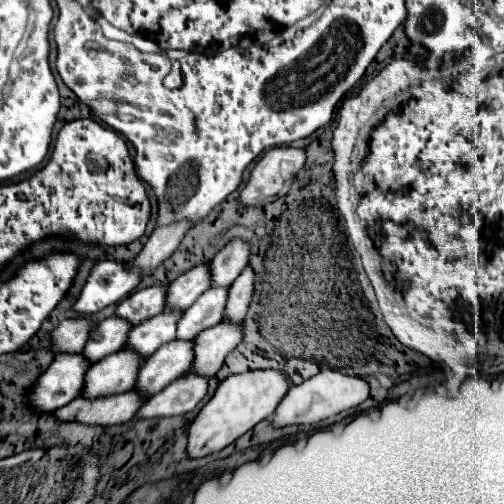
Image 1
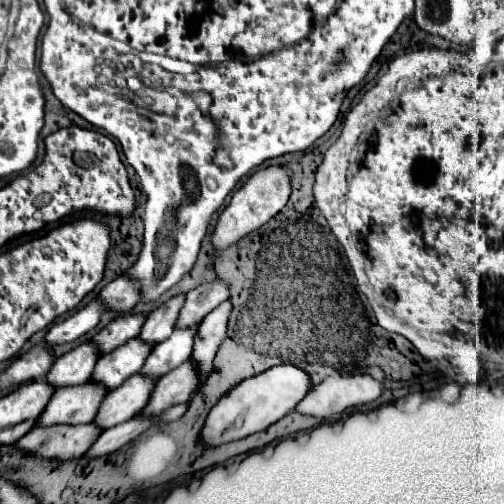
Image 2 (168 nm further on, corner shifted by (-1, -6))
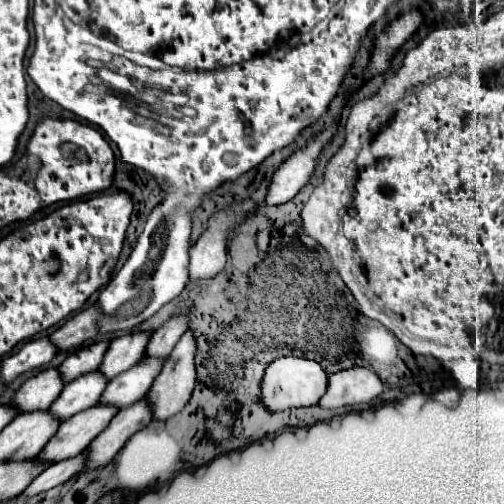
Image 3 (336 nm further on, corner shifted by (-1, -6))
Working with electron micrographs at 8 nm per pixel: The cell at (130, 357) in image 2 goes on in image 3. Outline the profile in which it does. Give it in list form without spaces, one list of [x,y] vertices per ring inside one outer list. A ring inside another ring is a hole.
[[[98,372],[84,374],[64,386],[62,394],[50,404],[48,412],[56,420],[64,422],[66,418],[72,418],[74,414],[78,414],[80,410],[94,406],[98,402],[100,394],[104,392],[106,384],[108,384],[108,380]]]

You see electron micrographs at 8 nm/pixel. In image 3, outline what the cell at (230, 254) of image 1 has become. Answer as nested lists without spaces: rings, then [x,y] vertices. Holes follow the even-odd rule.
[[[184,316],[170,318],[162,328],[158,328],[150,336],[144,358],[166,358],[184,332],[186,332],[186,318]]]

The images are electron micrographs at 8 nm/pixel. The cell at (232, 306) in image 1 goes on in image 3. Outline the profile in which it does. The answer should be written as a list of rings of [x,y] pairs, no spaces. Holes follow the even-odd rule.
[[[192,332],[182,334],[182,338],[174,346],[174,350],[168,356],[168,360],[164,362],[158,378],[152,382],[152,386],[146,394],[146,400],[150,402],[150,410],[152,410],[152,420],[166,420],[166,418],[178,414],[186,406],[186,402],[190,400],[192,390],[194,390],[194,380],[196,380],[194,350],[196,350],[196,342],[194,342]]]

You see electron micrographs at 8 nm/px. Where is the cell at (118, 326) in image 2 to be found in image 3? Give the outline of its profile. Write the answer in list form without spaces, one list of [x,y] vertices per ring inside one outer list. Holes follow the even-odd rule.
[[[98,342],[98,344],[92,344],[92,346],[70,352],[68,358],[58,366],[62,384],[68,384],[82,374],[94,372],[94,368],[102,362],[106,346],[108,346],[108,342]]]

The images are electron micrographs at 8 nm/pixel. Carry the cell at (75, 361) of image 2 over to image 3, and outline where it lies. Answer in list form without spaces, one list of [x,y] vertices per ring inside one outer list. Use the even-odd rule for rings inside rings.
[[[50,368],[44,370],[32,378],[28,378],[14,394],[12,406],[18,410],[18,414],[34,412],[34,410],[46,410],[54,398],[62,392],[64,384],[58,378],[58,370]]]

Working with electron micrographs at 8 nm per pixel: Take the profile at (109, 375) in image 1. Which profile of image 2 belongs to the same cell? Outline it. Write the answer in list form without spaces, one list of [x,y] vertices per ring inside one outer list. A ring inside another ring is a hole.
[[[84,382],[82,386],[66,386],[58,388],[48,402],[44,414],[38,420],[38,426],[50,424],[84,424],[92,422],[94,414],[98,414],[98,404],[106,398],[106,390],[102,386],[94,386],[94,382]]]

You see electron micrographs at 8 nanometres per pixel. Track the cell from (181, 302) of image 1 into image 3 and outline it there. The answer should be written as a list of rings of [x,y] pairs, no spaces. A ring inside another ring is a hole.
[[[142,332],[126,334],[110,340],[110,346],[102,358],[102,364],[98,366],[98,372],[104,374],[108,380],[126,372],[130,366],[142,360],[148,340],[150,334],[142,334]]]

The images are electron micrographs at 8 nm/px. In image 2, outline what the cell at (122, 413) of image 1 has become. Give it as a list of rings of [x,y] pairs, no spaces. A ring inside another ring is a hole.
[[[82,424],[82,426],[42,426],[30,430],[24,438],[18,440],[18,448],[32,452],[50,460],[72,460],[80,458],[102,434],[100,426]]]

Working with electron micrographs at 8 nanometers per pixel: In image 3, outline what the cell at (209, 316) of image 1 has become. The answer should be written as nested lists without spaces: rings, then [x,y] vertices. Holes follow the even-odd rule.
[[[146,358],[124,374],[118,374],[118,378],[108,382],[98,404],[124,410],[126,406],[132,406],[134,402],[142,400],[150,390],[154,378],[160,374],[162,364],[164,358]]]

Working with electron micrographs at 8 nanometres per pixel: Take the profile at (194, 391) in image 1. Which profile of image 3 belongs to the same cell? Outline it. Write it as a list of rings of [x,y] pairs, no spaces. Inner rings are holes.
[[[84,452],[78,454],[78,456],[74,456],[74,458],[68,458],[64,462],[58,462],[54,466],[50,466],[42,474],[38,474],[38,478],[34,478],[30,482],[30,486],[26,486],[26,490],[20,496],[30,498],[30,496],[46,492],[46,490],[50,490],[50,488],[54,488],[58,484],[68,482],[74,474],[78,474],[78,470],[82,468],[82,462],[84,462]]]

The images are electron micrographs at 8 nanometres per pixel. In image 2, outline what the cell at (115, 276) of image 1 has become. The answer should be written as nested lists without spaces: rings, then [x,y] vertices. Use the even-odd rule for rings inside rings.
[[[96,296],[88,306],[80,308],[76,314],[72,314],[72,318],[66,318],[66,320],[54,324],[46,334],[46,344],[56,346],[56,344],[72,342],[72,340],[84,336],[86,332],[90,332],[92,328],[98,326],[100,314],[104,314],[106,310],[108,310],[106,304],[102,304]]]

